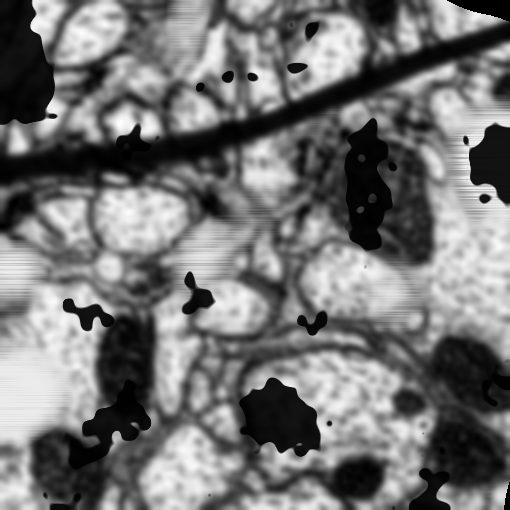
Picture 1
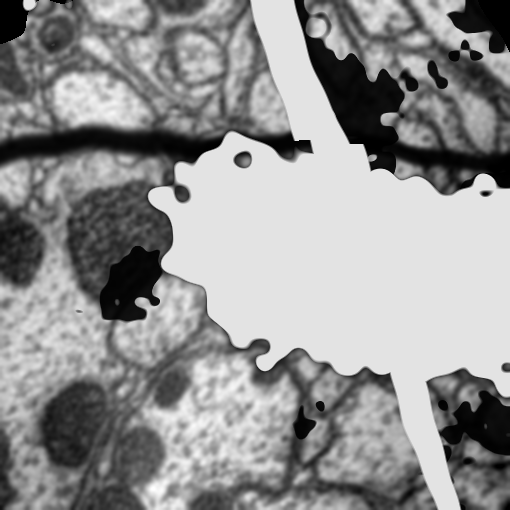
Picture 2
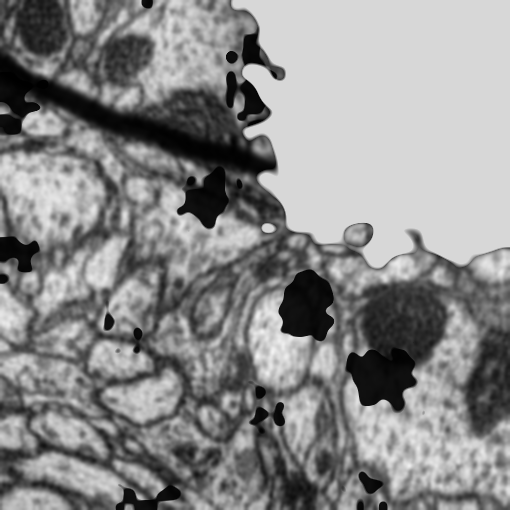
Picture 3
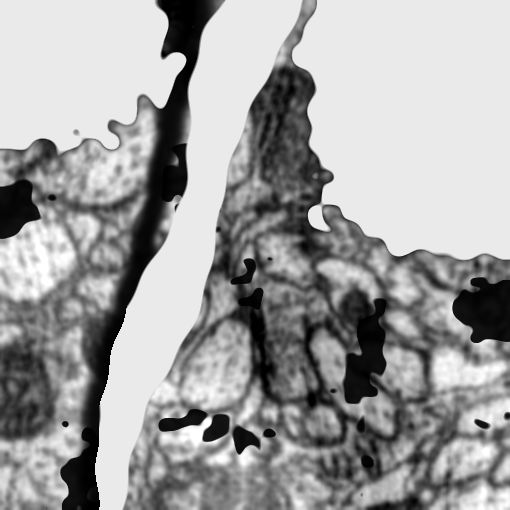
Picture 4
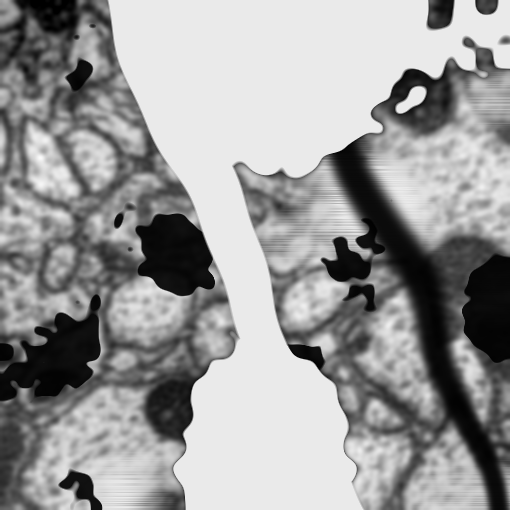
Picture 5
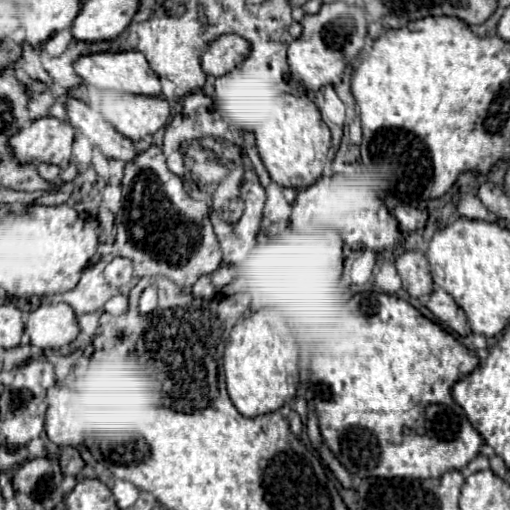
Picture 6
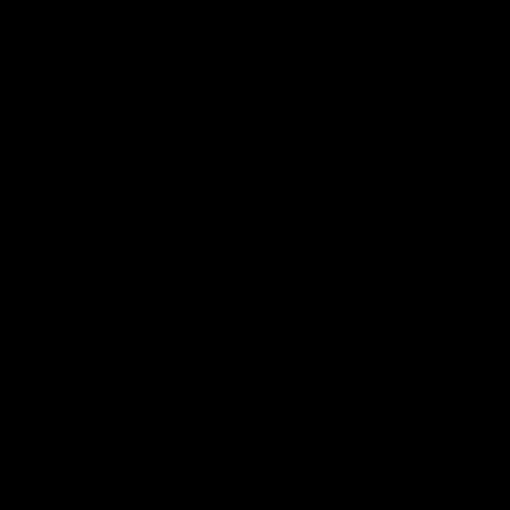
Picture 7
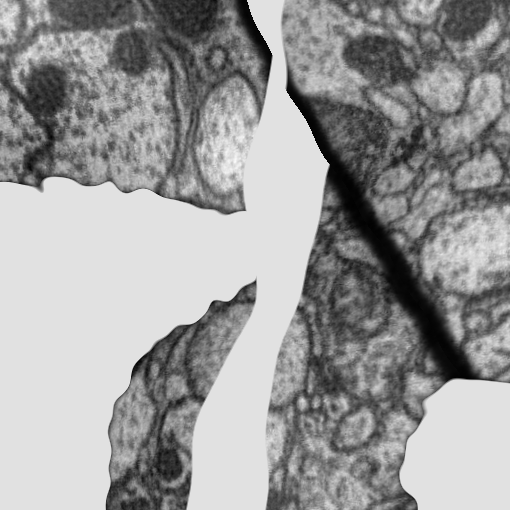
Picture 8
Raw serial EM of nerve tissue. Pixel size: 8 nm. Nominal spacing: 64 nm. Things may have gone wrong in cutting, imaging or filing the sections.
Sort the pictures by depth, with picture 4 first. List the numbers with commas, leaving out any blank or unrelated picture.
4, 1, 3, 8, 5, 6, 2

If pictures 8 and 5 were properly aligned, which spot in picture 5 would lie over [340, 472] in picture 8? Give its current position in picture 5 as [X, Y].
[28, 282]

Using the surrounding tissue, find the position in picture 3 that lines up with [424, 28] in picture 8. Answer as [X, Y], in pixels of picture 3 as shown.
[82, 37]

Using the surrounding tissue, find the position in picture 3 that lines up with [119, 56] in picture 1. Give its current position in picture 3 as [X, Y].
[75, 406]

